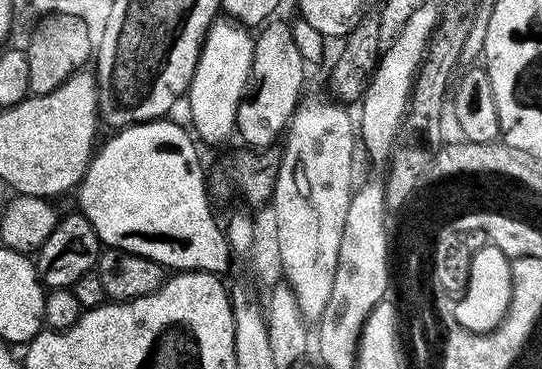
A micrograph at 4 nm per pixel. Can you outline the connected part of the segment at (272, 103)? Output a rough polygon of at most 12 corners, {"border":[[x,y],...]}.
{"border":[[289,24],[254,37],[237,136],[270,147],[304,96]]}

